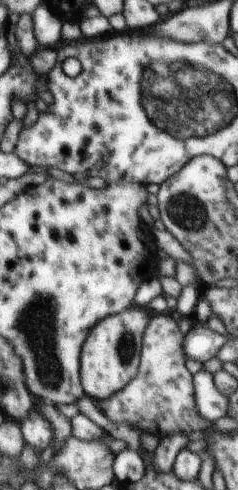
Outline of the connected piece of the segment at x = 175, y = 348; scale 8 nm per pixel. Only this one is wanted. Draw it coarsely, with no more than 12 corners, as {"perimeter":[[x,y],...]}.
{"perimeter":[[171,312],[146,327],[137,376],[96,402],[162,437],[206,430]]}

